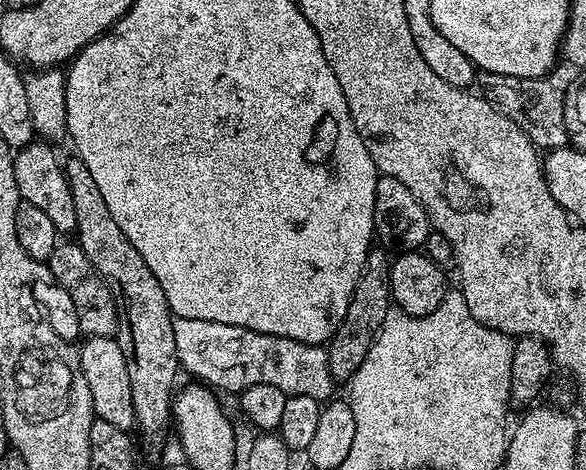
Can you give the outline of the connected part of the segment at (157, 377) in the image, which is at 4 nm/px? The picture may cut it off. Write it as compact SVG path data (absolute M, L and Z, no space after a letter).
M74 155L70 162L65 162L64 168L68 187L72 191L72 203L76 207L76 244L86 252L92 267L102 276L112 291L114 302L118 304L116 340L120 351L124 351L124 363L128 363L130 398L137 436L140 441L142 436L148 448L158 449L166 441L166 432L172 429L172 410L176 386L179 384L176 335L172 335L175 316L168 307L168 299L164 299L164 287L156 283L156 275L148 271L148 263L140 259L140 251L128 243L116 219L112 219L88 167L84 167L81 159Z

